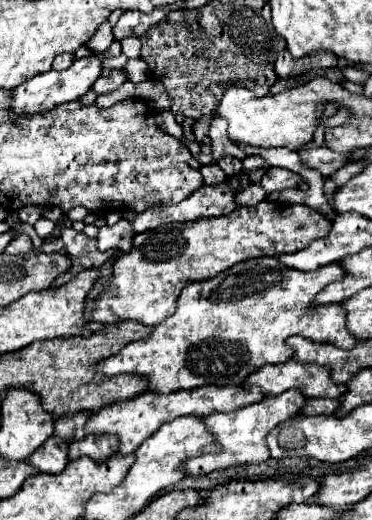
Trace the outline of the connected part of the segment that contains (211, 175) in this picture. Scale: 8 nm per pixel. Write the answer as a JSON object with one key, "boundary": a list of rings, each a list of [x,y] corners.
{"boundary":[[[202,165],[200,173],[204,177],[204,183],[208,185],[218,185],[226,181],[226,173],[220,169],[220,165]]]}

